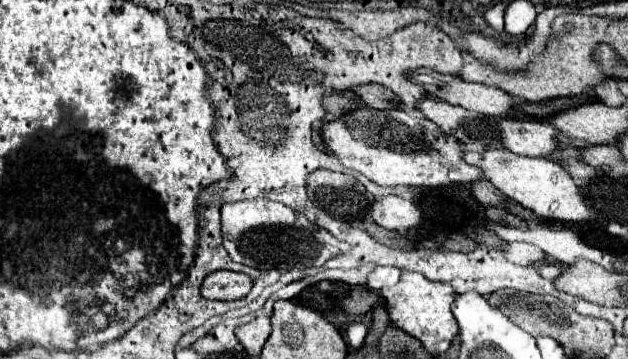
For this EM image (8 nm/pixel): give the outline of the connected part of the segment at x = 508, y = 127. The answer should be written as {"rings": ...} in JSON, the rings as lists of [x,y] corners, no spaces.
{"rings":[[[501,119],[501,141],[503,145],[519,155],[527,157],[549,157],[559,149],[557,131],[545,121],[519,121]]]}

